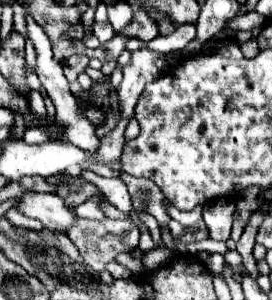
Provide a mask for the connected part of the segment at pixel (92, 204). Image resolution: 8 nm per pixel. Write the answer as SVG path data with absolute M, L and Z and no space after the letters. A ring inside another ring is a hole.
M87 199L85 203L81 203L81 205L75 209L75 213L77 213L79 217L83 217L83 219L103 219L103 217L105 217L103 211L99 209L99 203L97 203L95 199Z

